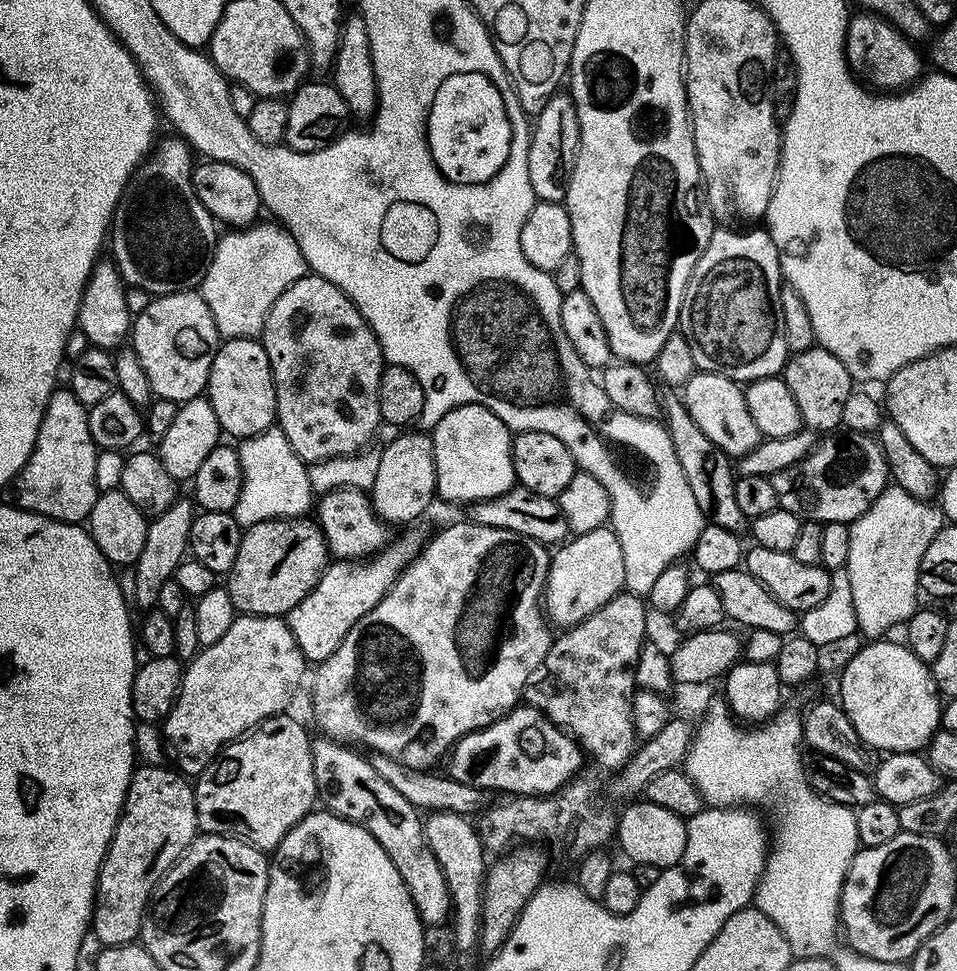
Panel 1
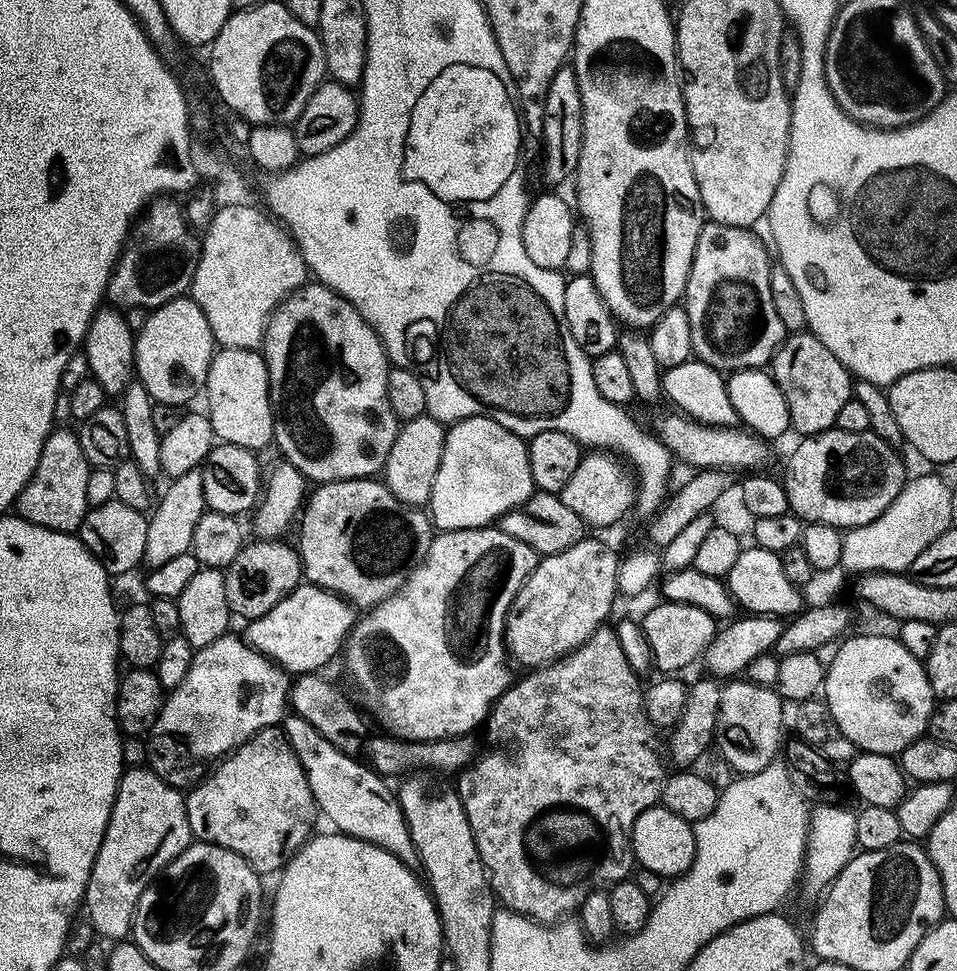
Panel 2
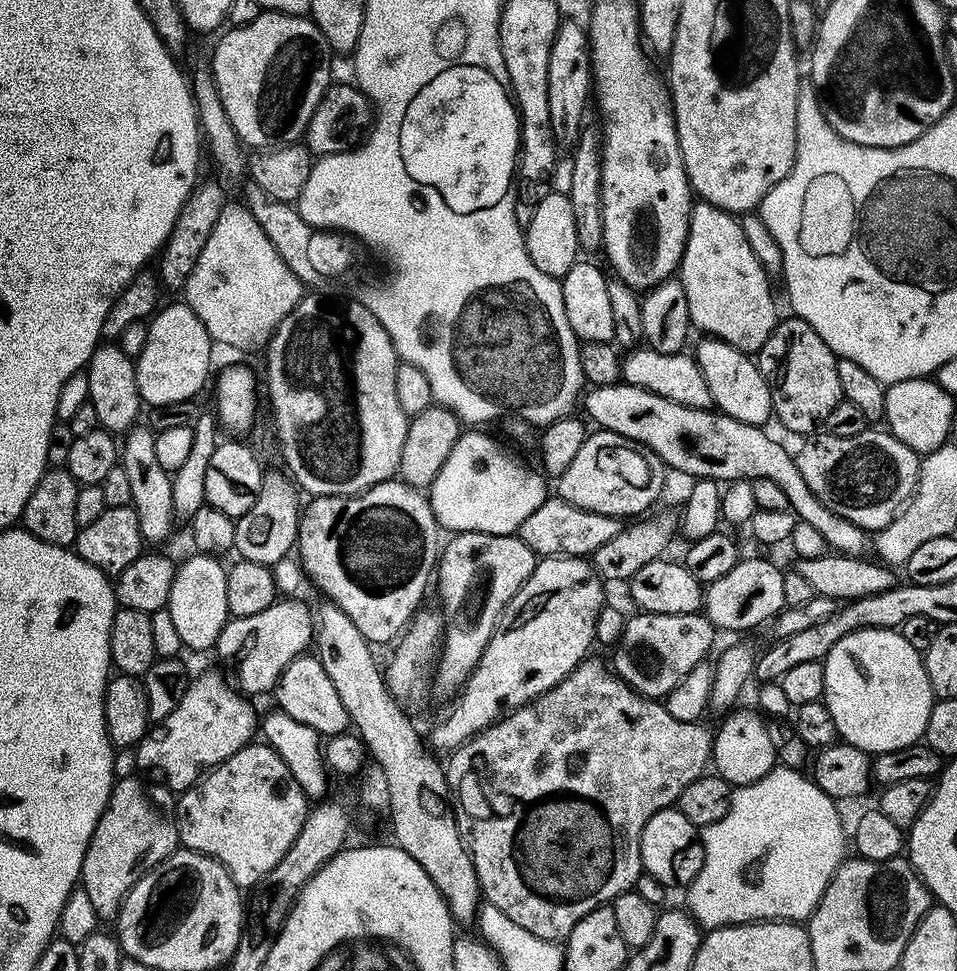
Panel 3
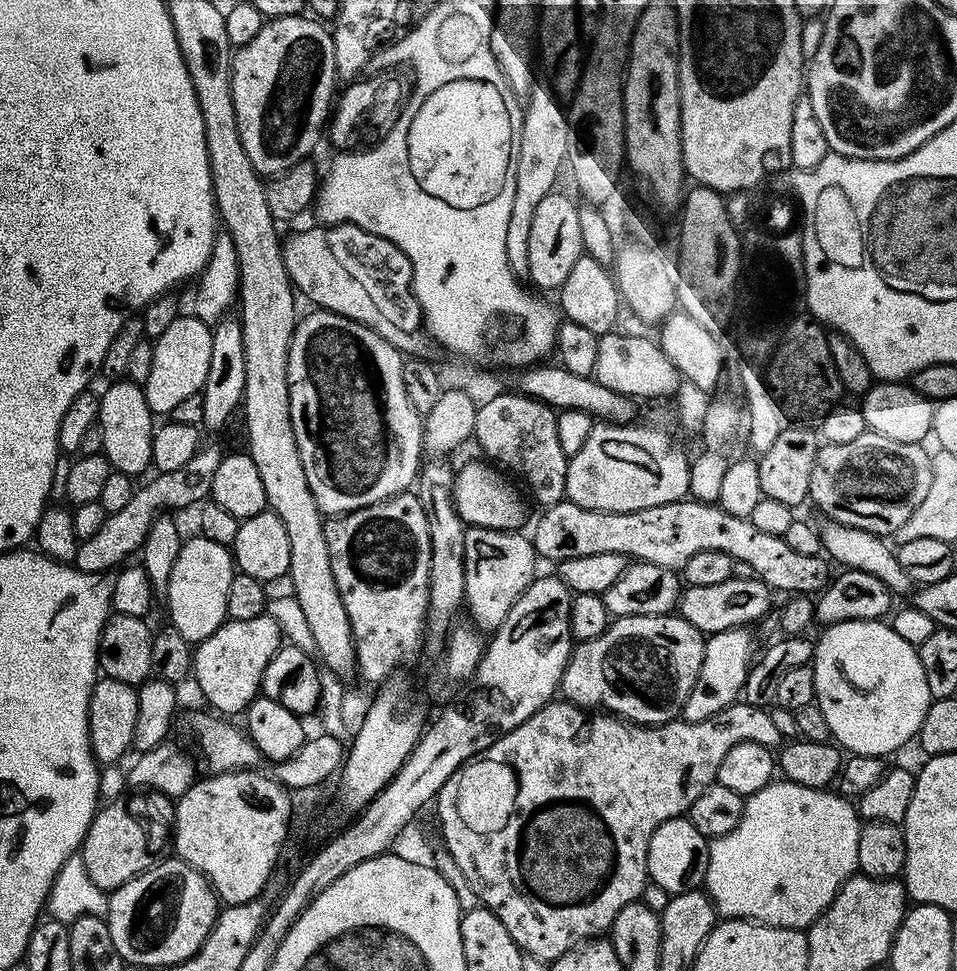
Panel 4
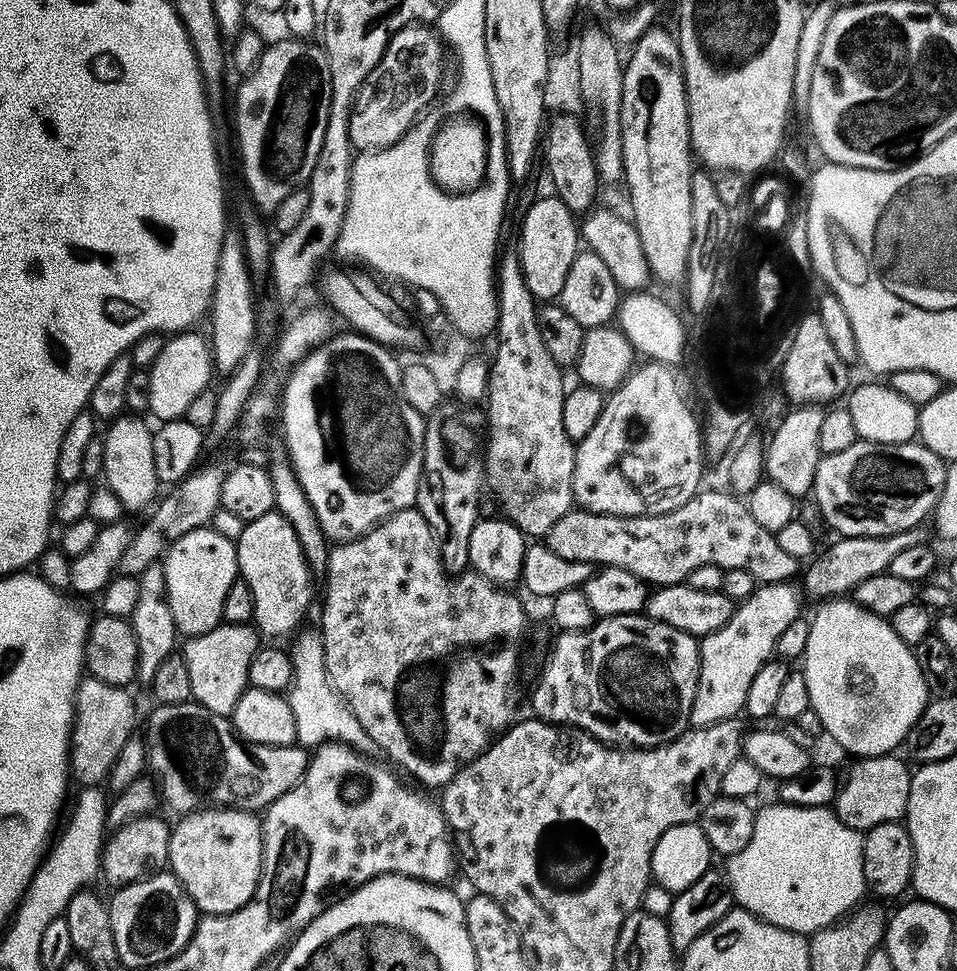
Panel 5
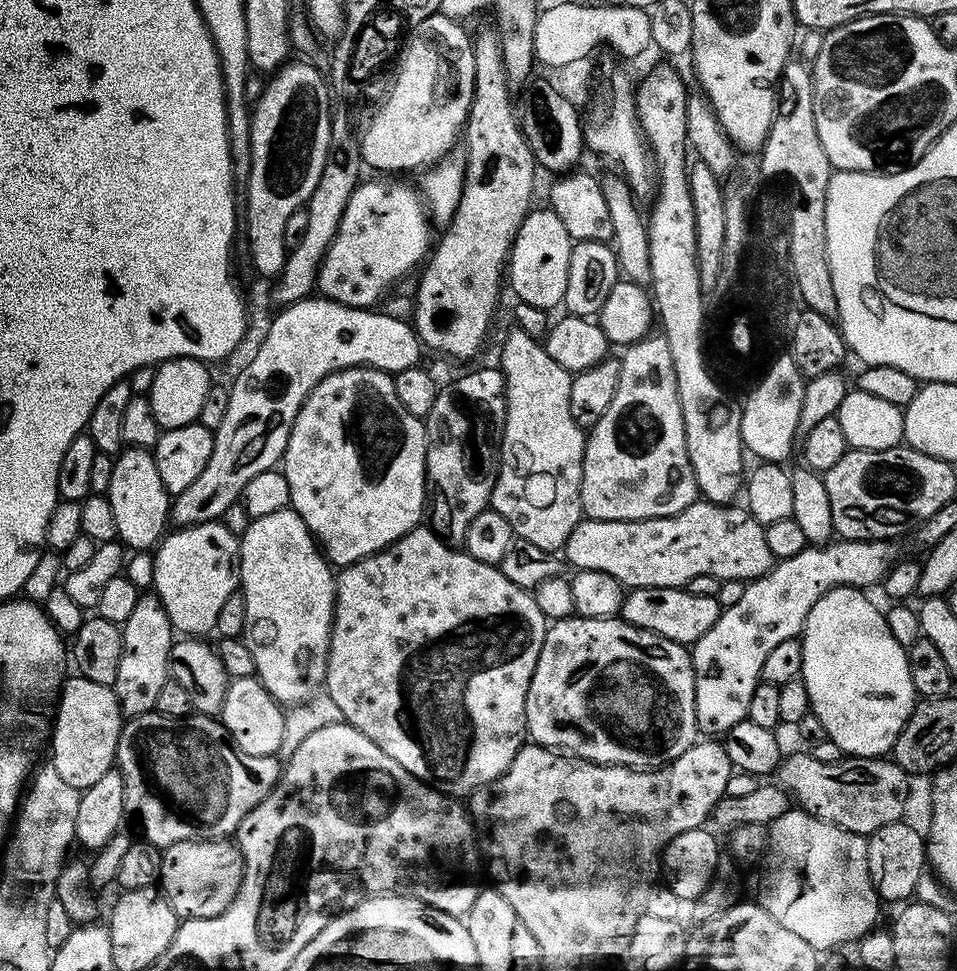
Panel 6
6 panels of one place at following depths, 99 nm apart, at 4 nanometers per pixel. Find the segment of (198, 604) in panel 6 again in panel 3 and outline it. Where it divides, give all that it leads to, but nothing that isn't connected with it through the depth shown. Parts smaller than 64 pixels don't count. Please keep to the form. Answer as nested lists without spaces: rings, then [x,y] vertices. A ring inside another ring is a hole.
[[[192,554],[184,565],[177,567],[166,607],[185,649],[193,648],[196,652],[215,649],[218,634],[222,634],[229,622],[228,574],[225,565],[220,563],[215,556]]]

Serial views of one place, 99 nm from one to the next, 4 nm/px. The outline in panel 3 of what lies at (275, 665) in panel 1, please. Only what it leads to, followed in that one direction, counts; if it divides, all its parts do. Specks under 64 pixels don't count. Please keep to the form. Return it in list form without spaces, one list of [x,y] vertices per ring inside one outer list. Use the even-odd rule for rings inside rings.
[[[204,672],[188,685],[178,710],[162,722],[164,736],[149,734],[136,748],[141,769],[157,768],[176,794],[193,787],[209,770],[242,750],[258,732],[258,712],[247,695],[230,686],[216,672]]]

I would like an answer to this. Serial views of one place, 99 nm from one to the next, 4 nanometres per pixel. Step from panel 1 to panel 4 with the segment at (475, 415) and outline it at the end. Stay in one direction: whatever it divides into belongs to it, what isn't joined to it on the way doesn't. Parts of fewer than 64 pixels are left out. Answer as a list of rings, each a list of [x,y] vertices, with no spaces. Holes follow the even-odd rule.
[[[472,460],[469,464],[462,465],[460,472],[458,468],[455,473],[452,482],[452,501],[456,503],[460,519],[465,525],[473,528],[493,528],[499,532],[523,529],[525,497],[521,489],[499,467],[480,460]]]

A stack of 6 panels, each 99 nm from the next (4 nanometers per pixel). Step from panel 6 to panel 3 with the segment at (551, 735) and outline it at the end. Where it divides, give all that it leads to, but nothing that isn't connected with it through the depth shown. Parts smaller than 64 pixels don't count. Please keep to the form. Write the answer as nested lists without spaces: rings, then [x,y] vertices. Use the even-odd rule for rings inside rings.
[[[640,612],[627,617],[624,631],[618,637],[620,645],[610,661],[615,675],[639,696],[659,701],[666,698],[694,670],[694,666],[709,659],[708,651],[716,640],[718,629],[700,612],[690,614],[654,614]]]

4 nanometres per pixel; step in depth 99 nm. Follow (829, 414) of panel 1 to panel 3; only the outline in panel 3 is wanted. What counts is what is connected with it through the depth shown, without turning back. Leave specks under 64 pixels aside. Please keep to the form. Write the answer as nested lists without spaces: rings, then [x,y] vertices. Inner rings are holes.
[[[795,314],[789,317],[789,320],[781,319],[770,334],[770,338],[766,338],[766,342],[760,347],[758,353],[758,363],[760,373],[764,375],[772,391],[772,410],[775,419],[777,421],[780,419],[781,426],[788,432],[812,434],[823,425],[830,410],[838,406],[838,402],[844,395],[842,382],[838,382],[838,366],[836,365],[838,358],[832,353],[830,346],[826,346],[826,342],[818,338],[814,326],[810,326]]]

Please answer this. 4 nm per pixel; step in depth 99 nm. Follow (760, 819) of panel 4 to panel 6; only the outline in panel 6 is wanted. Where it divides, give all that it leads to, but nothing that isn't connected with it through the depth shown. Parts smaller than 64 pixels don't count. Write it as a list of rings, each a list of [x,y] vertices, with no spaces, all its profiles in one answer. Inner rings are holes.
[[[790,810],[782,814],[782,818],[770,826],[766,853],[768,869],[764,872],[764,885],[760,888],[758,902],[768,909],[771,916],[778,918],[786,930],[798,934],[798,938],[810,942],[810,946],[817,950],[859,941],[860,937],[877,927],[879,920],[876,919],[882,907],[881,898],[870,882],[870,870],[866,866],[867,845],[867,839],[858,833],[850,833],[838,825],[819,820],[806,811]]]

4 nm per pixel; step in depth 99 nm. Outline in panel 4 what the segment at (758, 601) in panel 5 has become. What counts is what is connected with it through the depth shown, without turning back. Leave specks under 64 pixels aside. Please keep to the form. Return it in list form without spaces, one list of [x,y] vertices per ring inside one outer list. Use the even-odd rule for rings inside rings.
[[[743,627],[728,629],[725,632],[713,632],[704,641],[704,657],[698,670],[698,678],[684,703],[683,719],[689,722],[702,722],[718,710],[737,703],[744,691],[748,669],[754,660],[752,636]]]

